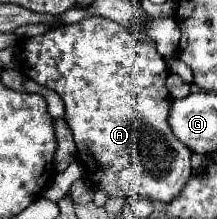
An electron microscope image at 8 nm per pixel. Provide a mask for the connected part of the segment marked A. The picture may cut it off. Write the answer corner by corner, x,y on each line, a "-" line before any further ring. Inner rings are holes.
90,17
90,19
84,19
76,25
62,25
58,27
58,31
48,31
44,35
38,35
38,37
30,37
30,39
24,39
20,41
20,49
24,53
24,75
30,77
32,81
48,87
48,89
54,89
62,101
64,101
64,107
66,107
66,123
72,131
72,135
76,137
76,145
78,145
78,161
86,167
86,179
98,187
102,187
104,191
108,191
110,197
150,197
150,199
156,199
156,201
164,201
164,203
170,203
180,191
182,187
188,183
188,179
192,177
192,169
190,169
190,149
186,149
186,145
182,145
172,133
170,133
170,127
166,123
168,119
168,109
170,109
170,93
166,89
166,77
168,77
168,67
162,59
162,55
158,55
156,51
156,45
146,37
146,39
138,39
138,35
130,35
130,31
126,31
124,25
112,21
112,19
104,19
104,17

